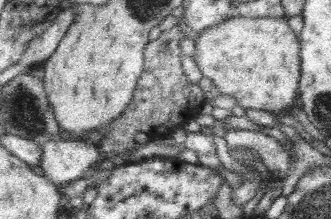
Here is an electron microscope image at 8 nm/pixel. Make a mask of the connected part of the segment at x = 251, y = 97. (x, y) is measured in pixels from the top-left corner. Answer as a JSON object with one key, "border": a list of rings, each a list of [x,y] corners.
{"border":[[[231,18],[221,26],[205,30],[196,40],[196,62],[222,94],[235,96],[240,106],[284,115],[300,105],[302,43],[283,18]]]}

